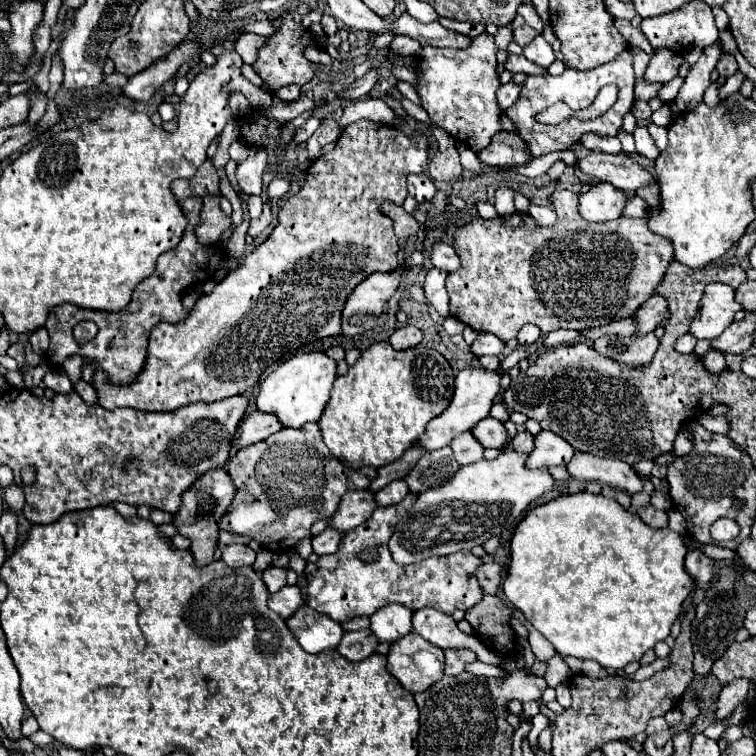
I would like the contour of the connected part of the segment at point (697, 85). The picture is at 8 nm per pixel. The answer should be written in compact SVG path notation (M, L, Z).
M714 43L714 47L704 47L702 57L690 67L690 73L686 75L684 85L680 87L680 93L674 101L674 105L680 113L694 111L698 107L698 103L702 103L702 95L704 95L706 87L710 85L710 73L716 67L720 55L722 55L720 45Z

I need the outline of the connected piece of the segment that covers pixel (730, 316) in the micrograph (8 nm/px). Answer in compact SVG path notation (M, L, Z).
M710 283L702 297L698 317L690 325L690 333L696 339L714 339L734 321L734 315L740 309L730 285Z

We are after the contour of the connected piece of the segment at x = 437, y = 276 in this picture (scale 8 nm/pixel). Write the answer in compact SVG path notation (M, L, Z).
M428 269L426 273L426 281L424 281L424 291L426 291L426 297L428 297L428 303L434 305L434 309L444 317L448 319L448 293L446 293L446 287L444 287L444 281L446 281L446 271L442 269Z

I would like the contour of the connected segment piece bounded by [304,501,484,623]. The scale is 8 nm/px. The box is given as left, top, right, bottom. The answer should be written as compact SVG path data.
M402 501L392 507L378 507L370 519L360 527L348 531L338 551L320 557L316 563L306 565L308 579L308 605L334 621L348 621L358 615L372 615L388 603L400 603L410 611L432 607L442 613L456 609L470 609L482 599L480 585L476 583L476 567L482 563L480 557L470 551L458 551L446 557L430 557L424 563L400 567L394 563L388 551L388 539L394 525L408 511L412 501Z

